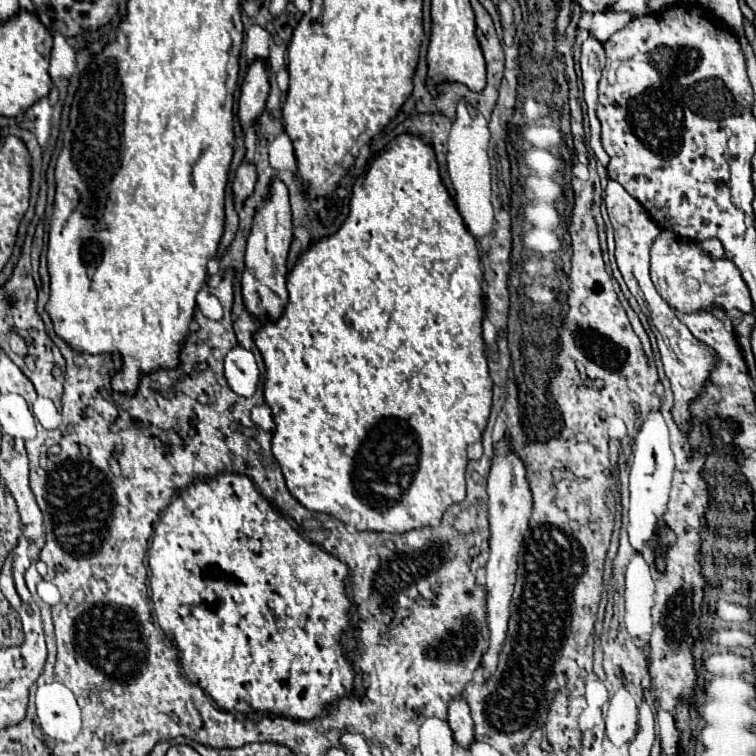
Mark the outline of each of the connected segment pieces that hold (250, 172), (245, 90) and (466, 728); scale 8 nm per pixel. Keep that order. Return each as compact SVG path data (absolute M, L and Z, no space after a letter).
M243 161L237 169L237 175L235 175L235 181L233 181L233 197L235 197L235 203L243 201L245 197L249 197L253 193L253 187L257 183L257 169L255 169L255 163L251 161Z
M257 57L257 59L251 63L251 67L247 69L247 75L245 75L243 87L241 87L239 119L241 119L243 129L245 129L251 121L259 119L259 115L263 113L265 101L267 101L267 95L269 95L269 89L271 89L269 77L271 77L271 69L269 69L267 59Z
M457 697L449 703L449 725L453 729L453 737L459 745L469 747L469 743L473 741L473 721L471 721L471 713L469 713L469 705L463 697Z

